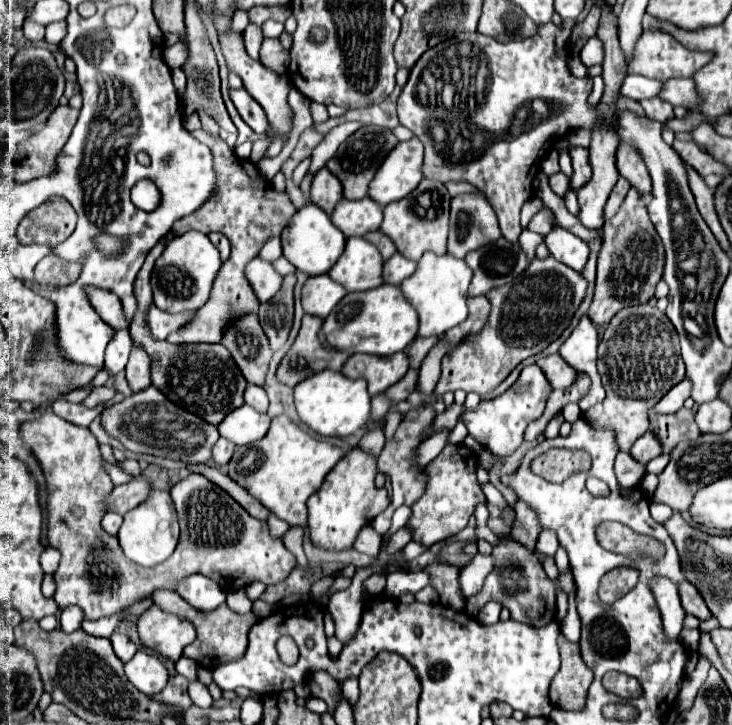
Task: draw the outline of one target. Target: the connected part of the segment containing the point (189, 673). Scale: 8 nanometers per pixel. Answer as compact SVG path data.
M180 658L176 662L176 672L182 674L182 676L186 676L188 680L196 678L196 668L198 668L198 664L194 660L188 660L188 658Z

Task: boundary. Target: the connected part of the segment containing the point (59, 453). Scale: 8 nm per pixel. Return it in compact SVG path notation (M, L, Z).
M48 406L36 420L24 422L20 428L20 442L26 446L32 456L38 460L44 478L46 478L46 490L48 490L48 542L50 546L58 548L62 552L60 566L54 574L56 580L56 594L54 600L56 604L64 610L66 606L74 604L80 606L84 616L88 620L98 620L104 616L112 616L144 598L148 598L154 590L158 588L168 588L174 590L184 576L190 574L204 574L218 584L222 584L224 592L234 592L250 582L264 582L268 584L278 584L288 578L292 568L296 566L296 558L292 552L286 550L280 538L272 538L268 532L268 524L252 518L228 492L224 492L220 486L208 482L206 476L190 474L184 480L180 480L176 486L172 486L172 500L178 510L178 522L180 522L180 540L174 550L174 554L164 560L162 564L154 568L144 568L128 560L118 544L116 536L106 534L100 528L100 520L104 516L104 498L112 490L112 480L102 468L102 456L98 450L98 440L88 428L76 426L72 422L66 422L64 418L56 416L52 408Z

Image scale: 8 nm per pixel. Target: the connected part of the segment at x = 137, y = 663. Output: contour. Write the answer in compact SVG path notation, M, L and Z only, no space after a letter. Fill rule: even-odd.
M138 650L134 658L124 664L124 670L128 680L146 696L158 694L168 682L168 672L162 660L146 650Z

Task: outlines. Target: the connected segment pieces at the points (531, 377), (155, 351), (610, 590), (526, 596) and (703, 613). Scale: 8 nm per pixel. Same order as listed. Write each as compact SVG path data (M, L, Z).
M530 364L520 372L518 380L504 394L492 400L480 400L480 404L474 410L466 410L462 414L462 422L468 428L468 434L484 448L488 448L492 454L510 456L522 444L526 426L532 420L540 418L540 414L544 412L550 392L552 386L548 384L544 372L536 364Z
M154 254L146 256L146 262L142 264L136 282L134 282L134 292L138 298L138 312L132 320L130 326L130 336L132 340L140 340L142 348L152 356L152 384L174 404L180 408L200 416L202 420L210 424L220 424L228 412L240 408L244 404L244 390L246 390L246 378L234 364L232 356L222 344L182 344L174 346L168 344L166 340L154 340L148 332L148 326L144 322L144 312L153 302L153 292L150 290L150 272L154 268Z
M614 568L614 570L606 572L604 578L600 580L598 596L602 596L602 602L612 604L614 600L618 600L626 592L630 592L632 586L636 586L636 580L638 580L636 570L632 570L632 568Z
M498 534L498 544L494 548L494 570L488 574L482 592L466 600L466 612L476 618L478 608L482 608L490 600L498 600L510 610L510 616L514 620L532 626L546 626L554 620L556 590L574 590L574 578L568 578L566 572L560 574L556 582L552 582L546 576L542 564L536 560L534 552L528 552L524 544L516 544L510 534Z
M680 582L678 584L678 592L680 592L680 604L684 608L686 614L696 616L698 620L708 620L712 614L708 612L708 606L704 604L702 596L698 594L698 590L690 584L690 582Z

